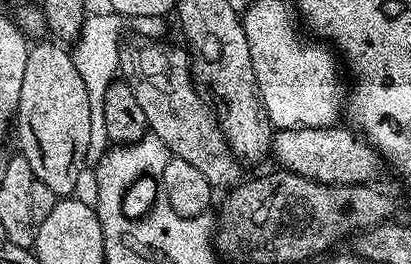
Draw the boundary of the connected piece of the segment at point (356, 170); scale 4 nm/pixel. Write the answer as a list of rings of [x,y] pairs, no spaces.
[[[334,126],[332,128],[282,128],[274,131],[271,141],[272,159],[277,159],[282,169],[299,174],[303,178],[311,178],[315,182],[324,184],[368,184],[372,185],[373,180],[383,169],[383,161],[377,149],[369,145],[369,141],[362,138],[356,131],[348,127]]]

